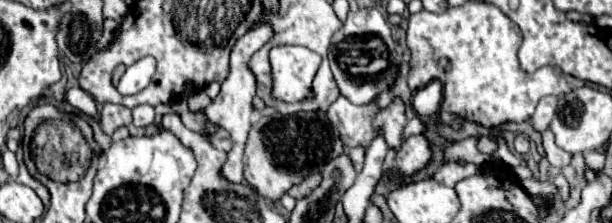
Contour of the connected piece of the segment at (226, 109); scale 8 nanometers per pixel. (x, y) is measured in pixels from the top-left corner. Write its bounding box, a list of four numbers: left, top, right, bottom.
[204,25,272,183]

